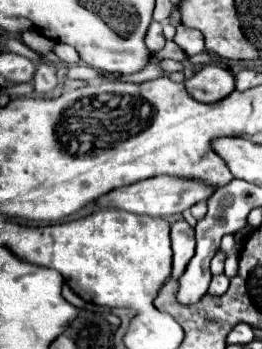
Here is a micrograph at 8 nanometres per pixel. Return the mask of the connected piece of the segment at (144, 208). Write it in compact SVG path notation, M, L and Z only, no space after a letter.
M158 175L152 179L144 179L120 189L110 191L108 195L102 195L96 205L98 207L116 207L124 209L130 213L140 213L140 215L150 215L150 217L166 217L166 215L176 215L200 201L208 201L208 197L216 189L210 187L208 183L202 183L200 179L176 179L174 175Z

